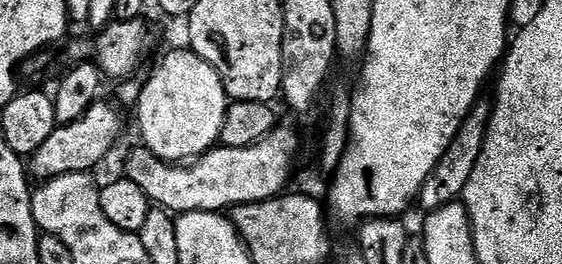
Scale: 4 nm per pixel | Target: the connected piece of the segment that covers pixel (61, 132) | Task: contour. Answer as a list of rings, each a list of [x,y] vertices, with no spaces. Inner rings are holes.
[[[91,105],[82,119],[56,128],[54,135],[50,135],[50,139],[46,139],[46,143],[42,143],[42,147],[38,147],[38,151],[32,154],[31,176],[40,177],[39,180],[45,182],[67,173],[87,173],[95,170],[95,165],[115,147],[116,140],[120,137],[120,117],[116,114],[117,106],[112,105]]]

